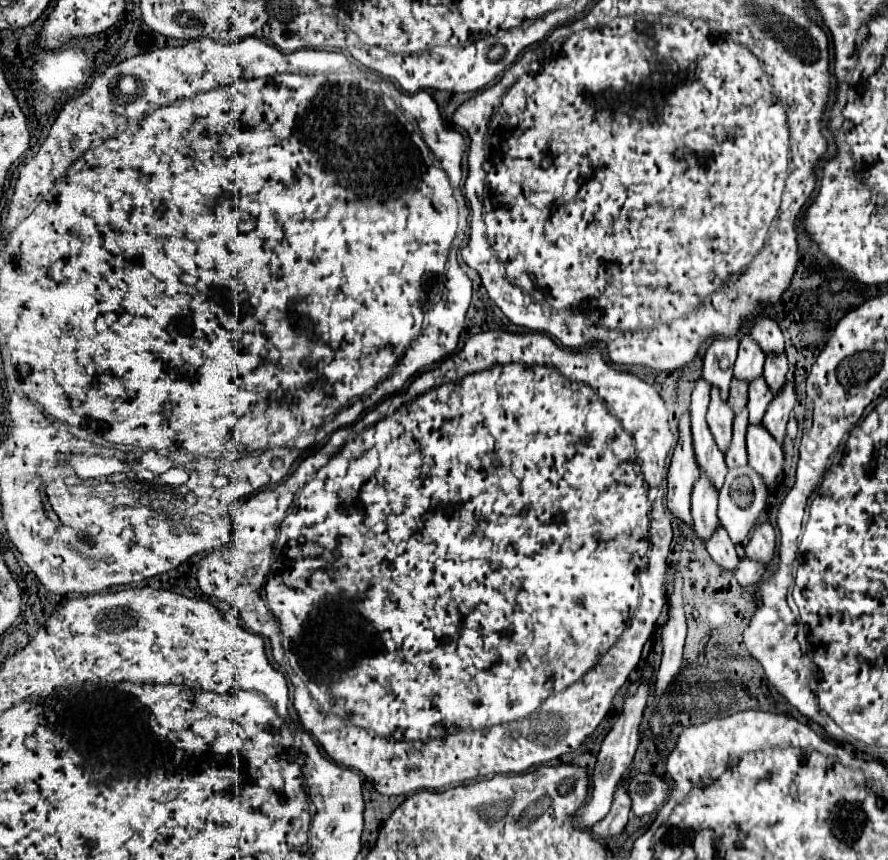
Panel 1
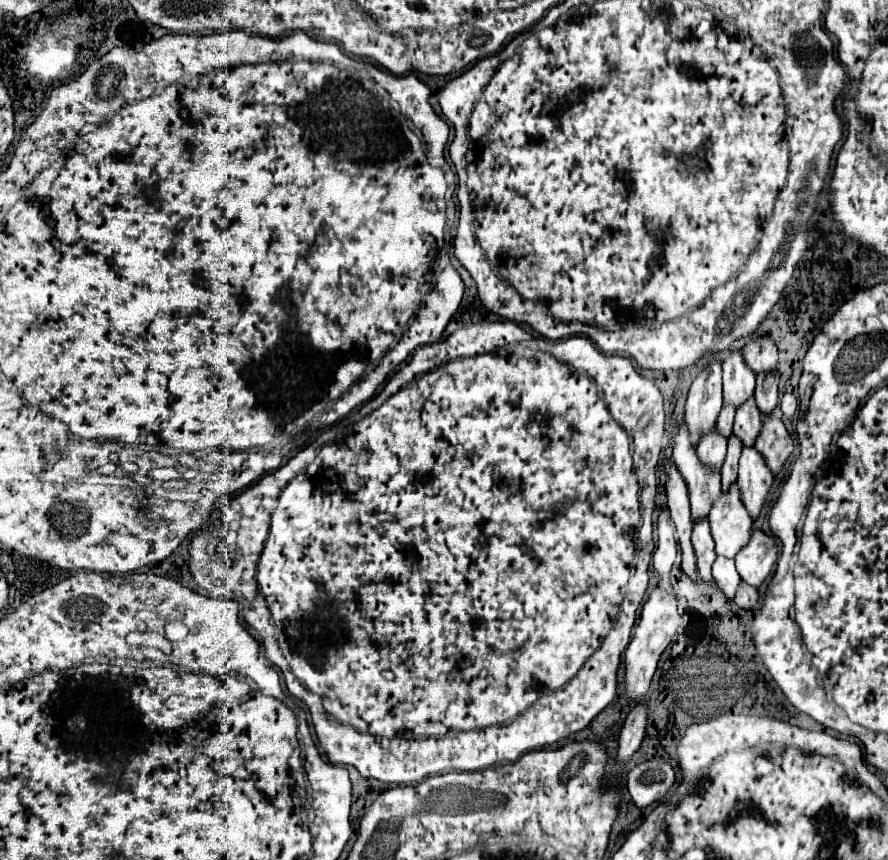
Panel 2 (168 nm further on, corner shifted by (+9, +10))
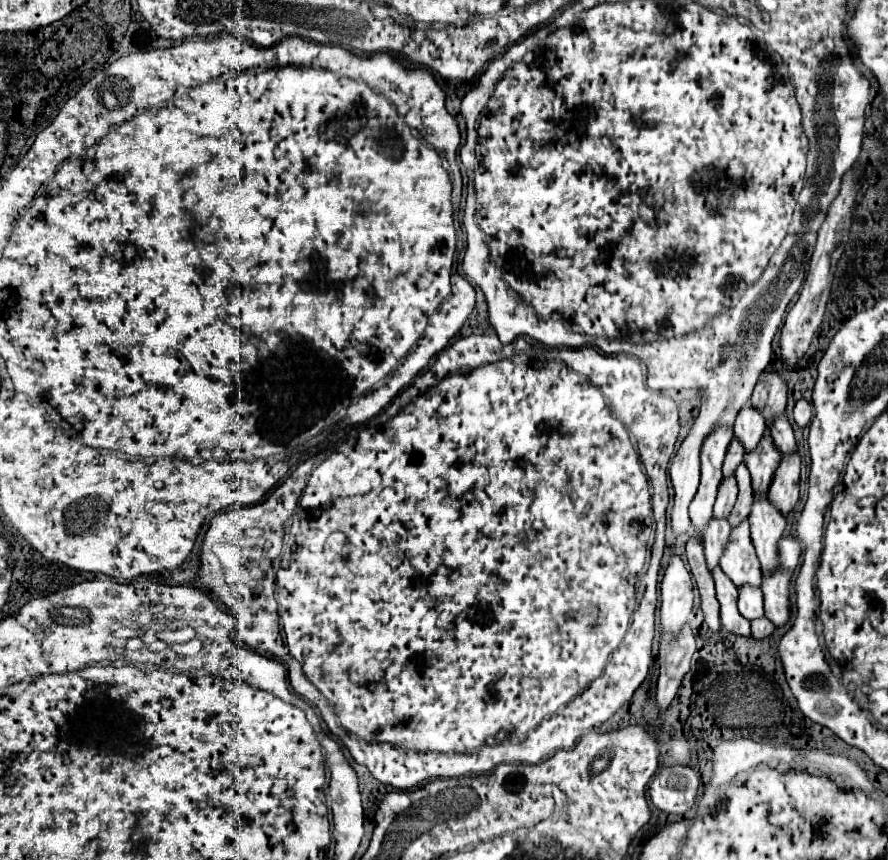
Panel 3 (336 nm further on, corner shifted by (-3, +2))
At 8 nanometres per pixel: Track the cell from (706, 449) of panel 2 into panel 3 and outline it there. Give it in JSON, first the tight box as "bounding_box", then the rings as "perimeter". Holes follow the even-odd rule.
{"bounding_box":[715,477,737,519],"perimeter":[[[735,477],[721,481],[717,501],[715,501],[715,519],[727,519],[737,499],[737,483]]]}

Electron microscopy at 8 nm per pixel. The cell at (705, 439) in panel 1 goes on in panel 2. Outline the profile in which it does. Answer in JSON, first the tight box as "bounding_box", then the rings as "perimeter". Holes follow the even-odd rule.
{"bounding_box":[671,421,721,519],"perimeter":[[[685,421],[677,431],[671,459],[681,471],[683,479],[687,481],[693,519],[707,515],[711,509],[711,503],[721,493],[721,475],[713,467],[707,467],[699,461],[697,449],[691,445],[691,435]]]}

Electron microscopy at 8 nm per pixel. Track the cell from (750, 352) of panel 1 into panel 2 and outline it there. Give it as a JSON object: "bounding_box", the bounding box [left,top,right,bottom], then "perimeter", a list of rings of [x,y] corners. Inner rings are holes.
{"bounding_box":[723,351,755,403],"perimeter":[[[731,351],[723,361],[723,401],[739,403],[747,401],[755,391],[755,371],[747,365],[741,351]]]}

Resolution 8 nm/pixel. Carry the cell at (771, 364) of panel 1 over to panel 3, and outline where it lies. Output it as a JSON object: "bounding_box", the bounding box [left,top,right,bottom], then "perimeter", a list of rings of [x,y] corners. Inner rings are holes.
{"bounding_box":[771,415,797,455],"perimeter":[[[783,415],[783,419],[779,419],[779,423],[775,423],[775,427],[771,427],[771,437],[775,447],[783,453],[783,455],[791,455],[797,451],[795,445],[795,437],[793,437],[793,429],[787,421],[787,417]]]}

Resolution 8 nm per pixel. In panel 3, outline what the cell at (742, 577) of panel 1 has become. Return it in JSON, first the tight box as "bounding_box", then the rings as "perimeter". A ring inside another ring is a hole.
{"bounding_box":[751,617,775,641],"perimeter":[[[761,617],[761,619],[755,619],[755,621],[751,623],[751,631],[753,631],[753,637],[755,637],[757,641],[761,641],[761,639],[771,637],[771,635],[775,633],[775,627],[773,627],[773,623],[769,623],[769,619]]]}

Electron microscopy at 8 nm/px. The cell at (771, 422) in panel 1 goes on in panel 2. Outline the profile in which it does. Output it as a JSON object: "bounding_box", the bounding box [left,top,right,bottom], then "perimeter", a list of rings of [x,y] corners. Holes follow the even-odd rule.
{"bounding_box":[755,413,793,473],"perimeter":[[[775,413],[763,415],[763,427],[761,427],[759,439],[755,441],[755,447],[767,459],[767,465],[771,467],[771,471],[779,473],[785,459],[793,451],[793,439],[787,433],[783,421],[775,417]]]}

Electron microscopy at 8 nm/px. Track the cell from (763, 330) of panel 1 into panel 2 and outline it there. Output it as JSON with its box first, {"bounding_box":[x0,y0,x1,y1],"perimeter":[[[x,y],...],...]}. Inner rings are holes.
{"bounding_box":[743,335,777,371],"perimeter":[[[769,335],[763,337],[753,337],[743,347],[743,357],[747,363],[751,363],[751,369],[759,371],[773,371],[777,365],[777,345]]]}

